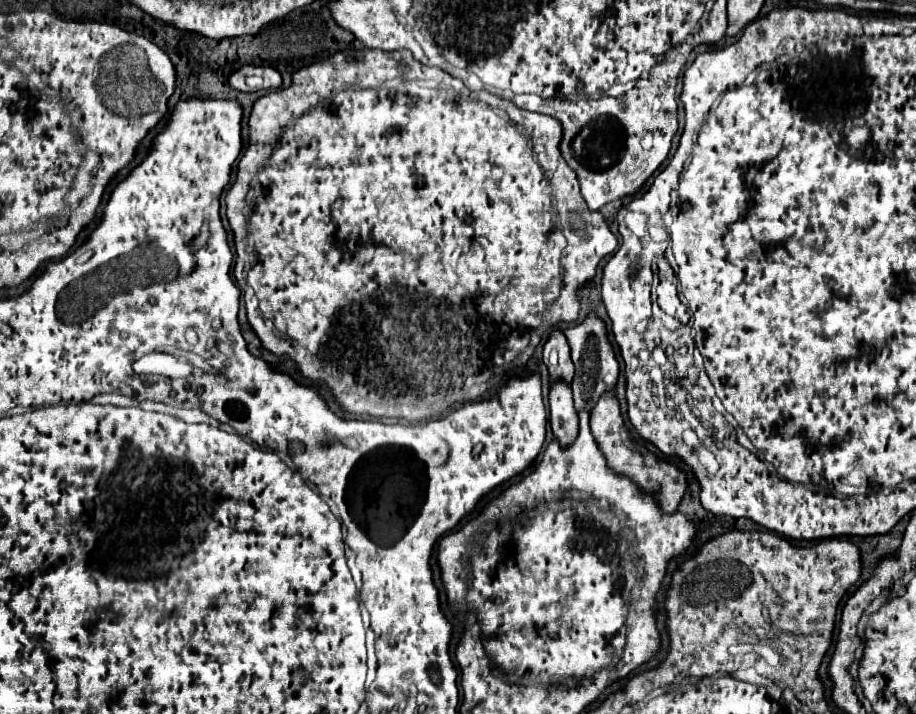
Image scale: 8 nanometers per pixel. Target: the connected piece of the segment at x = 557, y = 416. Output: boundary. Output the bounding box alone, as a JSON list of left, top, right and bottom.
[549,382,579,446]

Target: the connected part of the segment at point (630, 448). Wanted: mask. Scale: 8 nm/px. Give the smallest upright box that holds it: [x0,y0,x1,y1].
[589,392,687,514]

